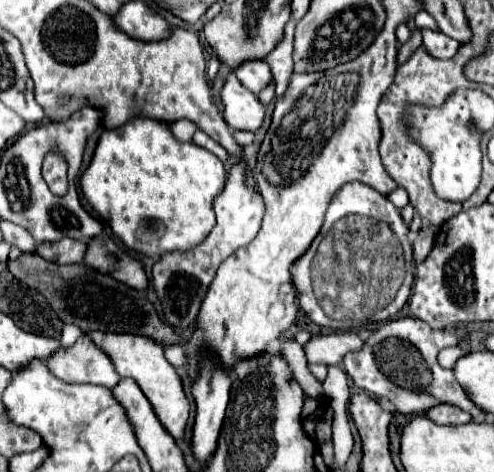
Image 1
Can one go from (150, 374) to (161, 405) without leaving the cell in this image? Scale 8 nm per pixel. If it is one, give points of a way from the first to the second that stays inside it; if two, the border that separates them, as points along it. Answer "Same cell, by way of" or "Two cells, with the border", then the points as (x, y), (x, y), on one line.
Same cell, by way of (156, 390)

